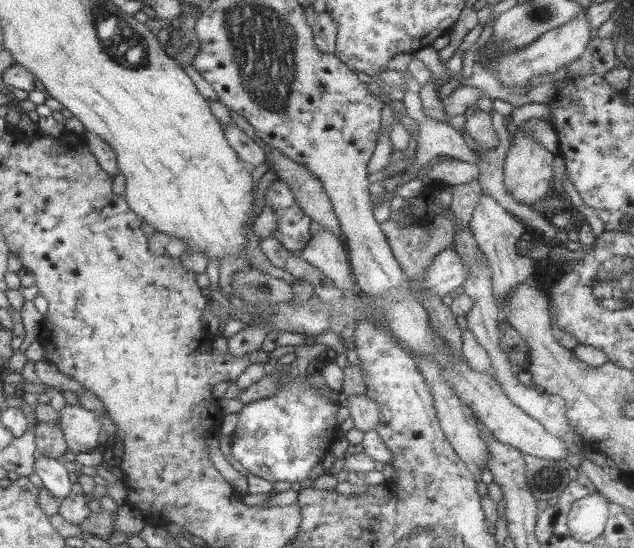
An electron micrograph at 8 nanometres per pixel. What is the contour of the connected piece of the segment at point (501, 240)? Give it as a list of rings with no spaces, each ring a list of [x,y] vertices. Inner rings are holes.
[[[486,191],[481,192],[467,227],[478,246],[478,251],[482,253],[486,266],[490,269],[490,287],[492,287],[492,297],[495,298],[496,304],[502,303],[516,285],[520,285],[532,275],[534,260],[518,256],[515,251],[516,241],[524,232],[523,225],[520,220],[500,207]]]

